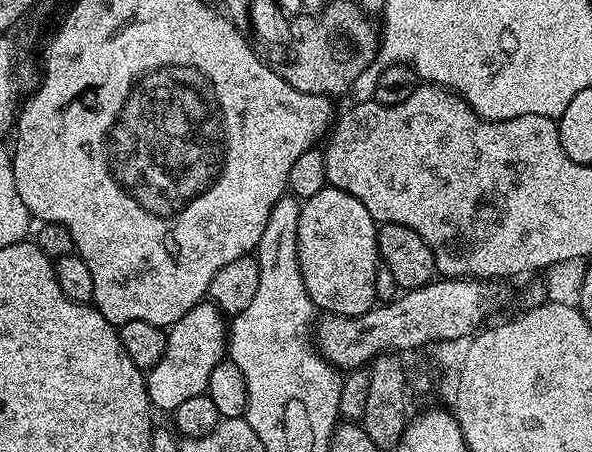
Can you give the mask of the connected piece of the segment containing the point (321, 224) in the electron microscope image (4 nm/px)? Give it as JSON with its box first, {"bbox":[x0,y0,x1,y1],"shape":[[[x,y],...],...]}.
{"bbox":[298,185,378,318],"shape":[[[327,185],[302,202],[298,225],[298,263],[308,296],[319,311],[355,318],[376,305],[378,226],[374,218],[348,192]]]}

